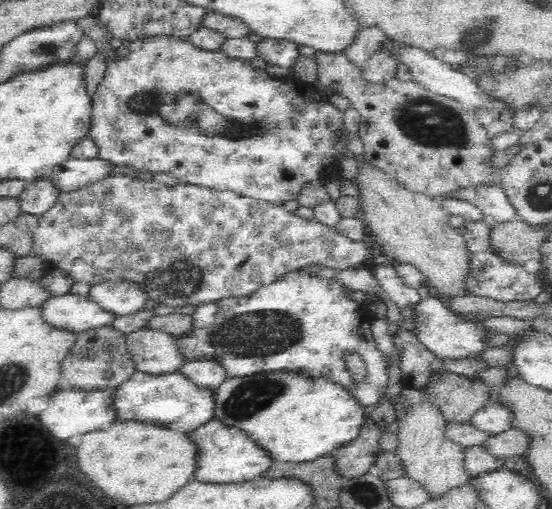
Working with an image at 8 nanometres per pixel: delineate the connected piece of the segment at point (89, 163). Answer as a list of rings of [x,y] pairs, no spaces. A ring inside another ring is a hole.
[[[70,156],[53,168],[48,179],[54,182],[62,193],[71,192],[104,180],[113,174],[114,167],[114,164],[100,157],[77,159]]]

